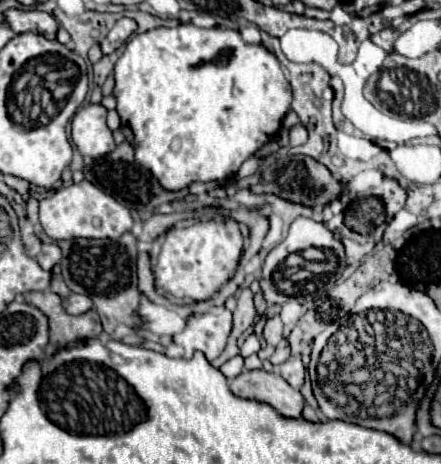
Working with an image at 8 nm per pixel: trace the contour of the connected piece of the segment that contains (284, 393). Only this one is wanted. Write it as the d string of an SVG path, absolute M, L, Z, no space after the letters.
M264 369L242 371L238 377L230 379L230 391L244 399L264 401L284 417L300 417L304 407L300 391L292 389L282 375Z

